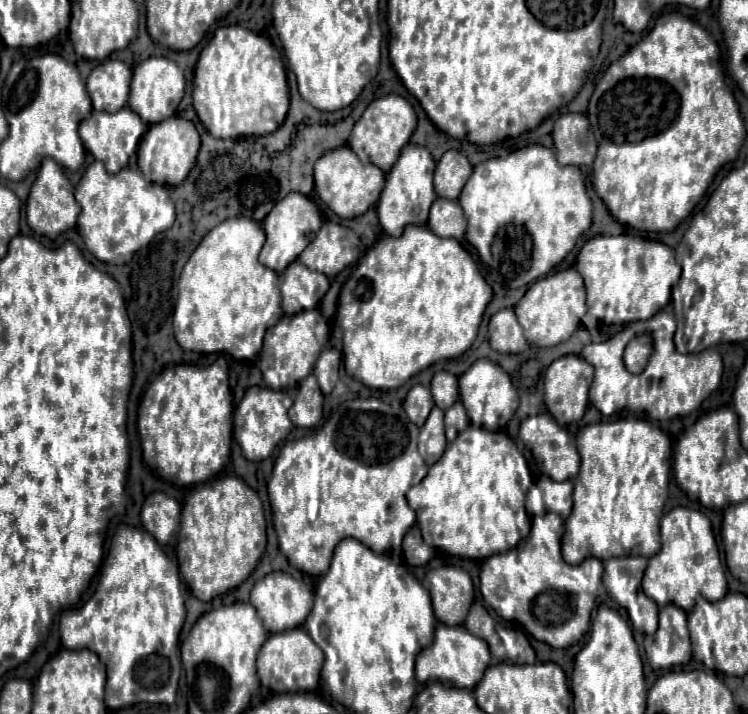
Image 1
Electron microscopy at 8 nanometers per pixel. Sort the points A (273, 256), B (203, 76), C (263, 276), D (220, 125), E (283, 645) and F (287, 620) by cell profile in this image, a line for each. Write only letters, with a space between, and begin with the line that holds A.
A
B D
C
E
F

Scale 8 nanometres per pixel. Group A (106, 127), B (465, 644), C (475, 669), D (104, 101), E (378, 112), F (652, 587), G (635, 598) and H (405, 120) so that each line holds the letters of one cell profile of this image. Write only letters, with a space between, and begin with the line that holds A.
A
B C
D
E H
F
G

